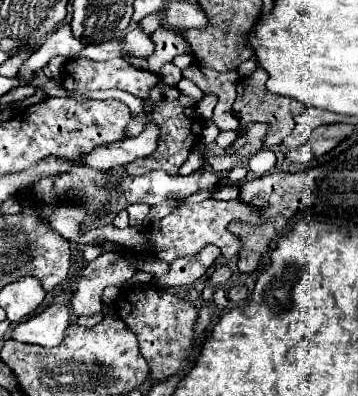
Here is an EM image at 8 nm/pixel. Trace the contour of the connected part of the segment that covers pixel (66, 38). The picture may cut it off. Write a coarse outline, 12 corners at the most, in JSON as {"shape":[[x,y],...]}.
{"shape":[[70,25],[52,33],[44,45],[20,65],[20,85],[32,81],[56,57],[76,57],[84,49]]}

